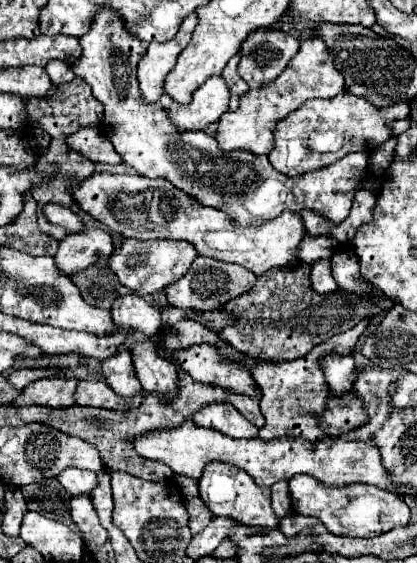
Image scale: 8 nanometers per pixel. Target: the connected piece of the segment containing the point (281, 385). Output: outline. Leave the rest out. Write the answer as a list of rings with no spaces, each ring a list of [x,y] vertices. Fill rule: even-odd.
[[[363,318],[361,322],[357,322],[351,330],[333,336],[329,340],[325,340],[323,344],[317,344],[307,356],[291,360],[291,362],[279,362],[279,364],[259,364],[253,370],[253,378],[257,382],[257,386],[263,392],[261,398],[261,412],[265,416],[265,426],[259,430],[259,438],[261,440],[275,440],[281,436],[293,436],[293,438],[303,438],[311,444],[323,440],[327,434],[321,432],[321,414],[327,408],[327,397],[329,386],[326,383],[319,358],[323,358],[325,354],[339,354],[339,356],[351,356],[353,348],[359,340],[359,336],[363,334],[363,330],[369,326],[371,318]]]

